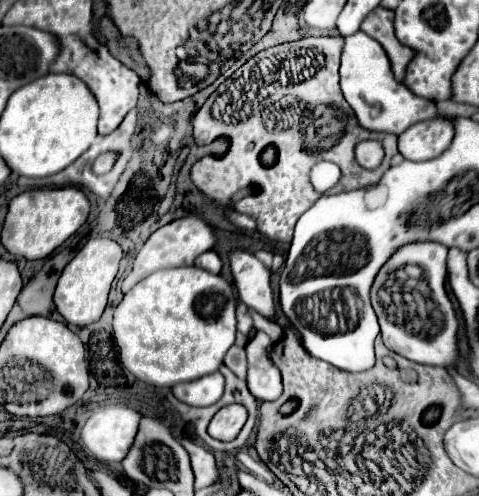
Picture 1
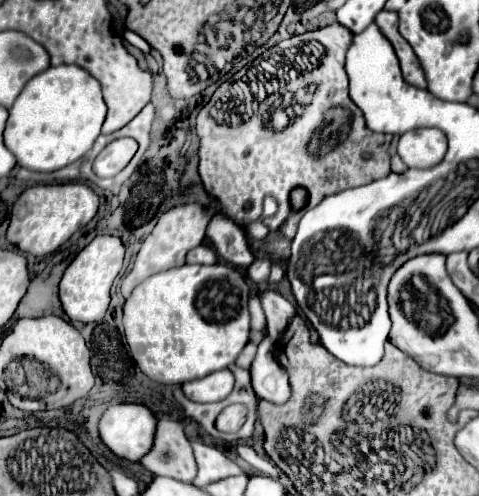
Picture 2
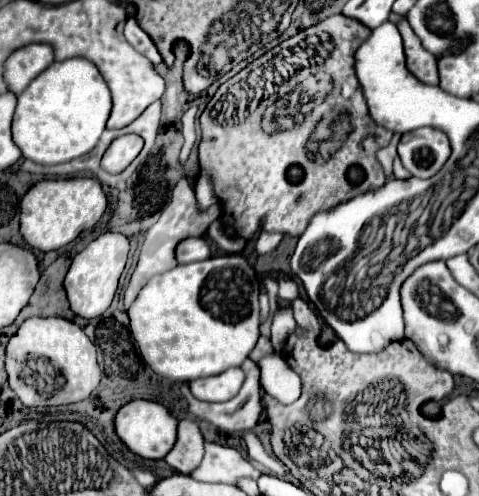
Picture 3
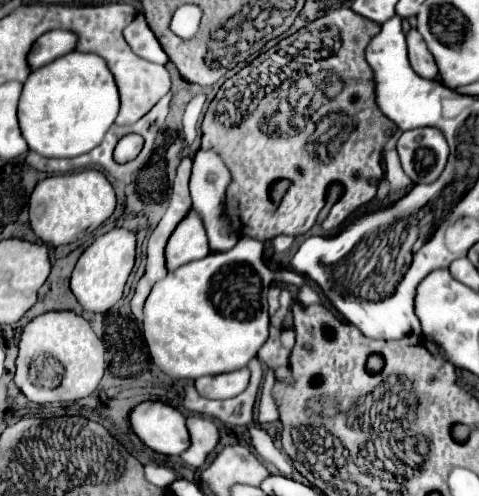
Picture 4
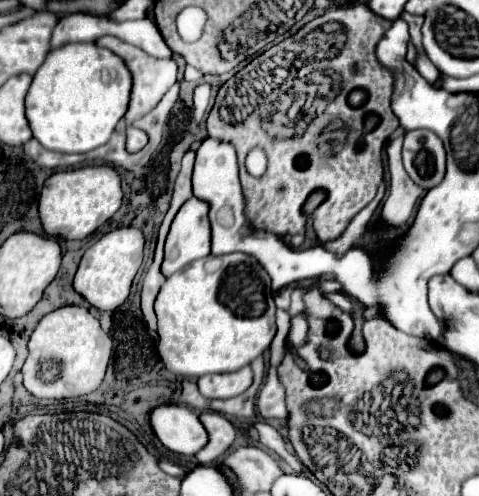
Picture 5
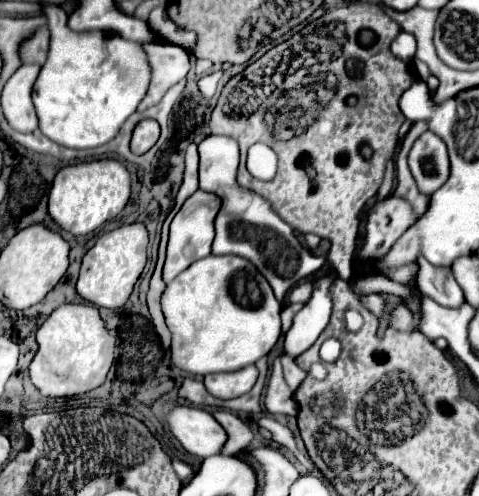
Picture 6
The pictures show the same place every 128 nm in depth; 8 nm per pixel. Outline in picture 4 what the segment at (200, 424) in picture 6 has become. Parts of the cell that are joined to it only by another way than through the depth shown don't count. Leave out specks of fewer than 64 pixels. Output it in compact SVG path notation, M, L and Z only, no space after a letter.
M142 402L128 414L132 432L144 446L164 456L180 456L188 446L186 420L180 410L162 402Z

